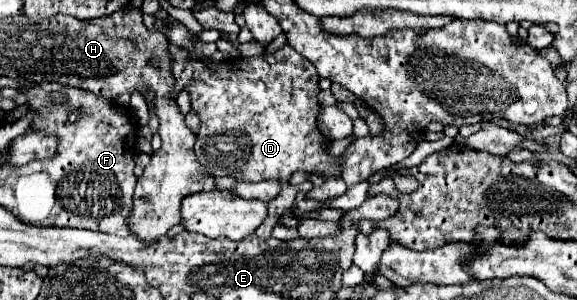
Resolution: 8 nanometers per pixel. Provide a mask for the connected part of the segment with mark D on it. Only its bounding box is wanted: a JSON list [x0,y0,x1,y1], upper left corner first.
[169,45,343,183]

